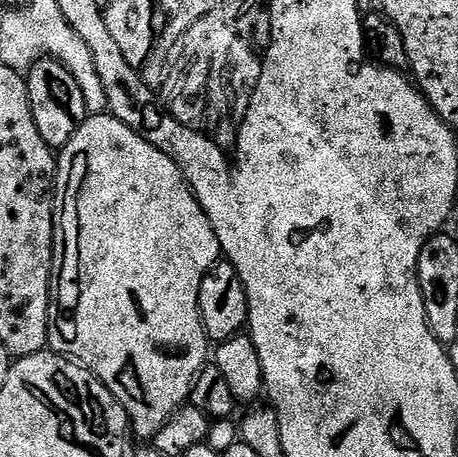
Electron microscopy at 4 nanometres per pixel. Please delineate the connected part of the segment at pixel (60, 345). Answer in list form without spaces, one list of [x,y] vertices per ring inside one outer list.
[[[91,114],[88,115],[85,123],[79,127],[77,134],[73,134],[73,138],[65,145],[57,156],[57,167],[55,169],[55,257],[51,259],[51,301],[49,302],[49,334],[47,335],[47,343],[50,351],[65,356],[69,360],[75,361],[77,364],[83,365],[87,371],[92,372],[95,377],[107,387],[113,394],[113,398],[117,398],[117,402],[127,411],[129,428],[132,433],[135,432],[140,436],[140,441],[154,441],[155,435],[167,425],[169,418],[173,418],[173,414],[179,411],[190,401],[191,388],[195,384],[199,371],[202,370],[204,364],[209,360],[209,341],[207,331],[203,325],[201,318],[201,310],[199,309],[201,282],[205,278],[205,274],[209,274],[209,270],[214,264],[220,263],[221,253],[219,251],[219,243],[217,242],[217,234],[213,230],[213,226],[209,222],[209,218],[205,214],[205,210],[201,210],[201,206],[197,202],[197,198],[191,192],[191,185],[183,179],[183,171],[177,167],[170,158],[165,154],[161,154],[161,150],[157,150],[157,146],[153,146],[145,138],[141,138],[133,130],[129,130],[129,126],[125,126],[125,122],[121,122],[117,117],[110,114]]]

